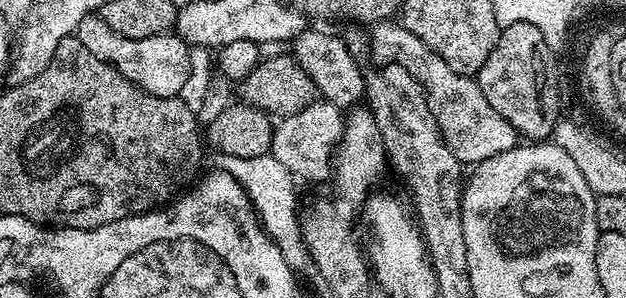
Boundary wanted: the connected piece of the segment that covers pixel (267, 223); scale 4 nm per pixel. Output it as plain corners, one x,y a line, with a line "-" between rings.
220,155
218,157
220,171
234,177
238,183
245,188
246,194
251,200
251,205
256,210
263,230
277,244
281,250
285,262
295,268
296,275
303,278
319,278
317,264
309,256
308,248
304,243
302,223
297,214
297,194
295,185
297,180
279,160
271,155
261,157
229,157

